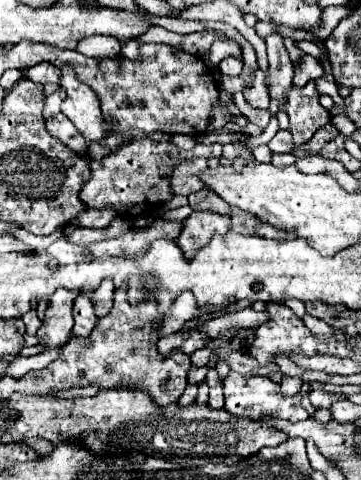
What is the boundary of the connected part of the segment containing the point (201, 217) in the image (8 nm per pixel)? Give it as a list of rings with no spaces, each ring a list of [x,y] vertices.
[[[194,211],[188,219],[184,219],[184,229],[178,237],[178,245],[186,253],[194,253],[196,245],[204,245],[212,233],[228,233],[230,231],[230,215],[220,215],[214,211]]]

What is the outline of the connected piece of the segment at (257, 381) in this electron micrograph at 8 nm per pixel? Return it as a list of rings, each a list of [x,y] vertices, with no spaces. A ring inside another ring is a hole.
[[[230,371],[228,377],[224,379],[224,397],[226,397],[224,409],[230,415],[236,415],[236,417],[260,419],[264,415],[274,415],[274,417],[280,417],[280,419],[286,419],[286,421],[293,423],[309,418],[309,414],[301,406],[300,394],[292,397],[284,397],[280,390],[280,385],[272,381],[269,377],[264,377],[264,375],[244,377],[244,375],[236,373],[236,371]]]

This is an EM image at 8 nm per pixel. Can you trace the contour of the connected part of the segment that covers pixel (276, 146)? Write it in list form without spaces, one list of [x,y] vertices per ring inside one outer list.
[[[280,129],[272,141],[268,143],[268,147],[272,149],[272,153],[292,153],[294,151],[294,143],[292,143],[292,133],[288,133],[288,129]]]

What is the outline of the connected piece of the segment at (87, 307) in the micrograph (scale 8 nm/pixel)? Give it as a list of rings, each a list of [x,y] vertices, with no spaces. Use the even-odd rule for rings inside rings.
[[[78,295],[74,301],[74,329],[72,333],[76,337],[90,337],[94,325],[96,325],[96,313],[92,307],[92,301],[84,295]]]

